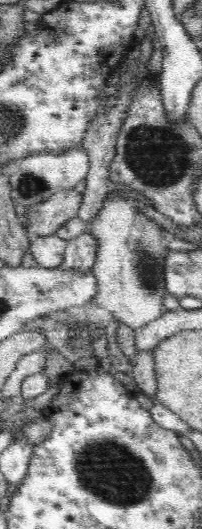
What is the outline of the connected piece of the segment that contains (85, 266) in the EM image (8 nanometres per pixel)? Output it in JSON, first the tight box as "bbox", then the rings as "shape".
{"bbox":[62,232,94,273],"shape":[[[89,232],[82,233],[73,239],[68,240],[65,249],[65,257],[62,258],[62,271],[74,271],[74,273],[89,273],[94,265],[94,239]]]}

